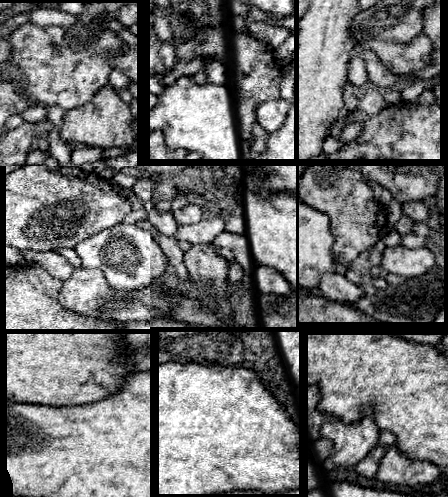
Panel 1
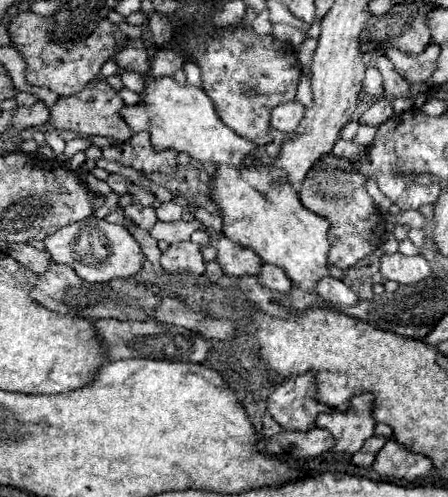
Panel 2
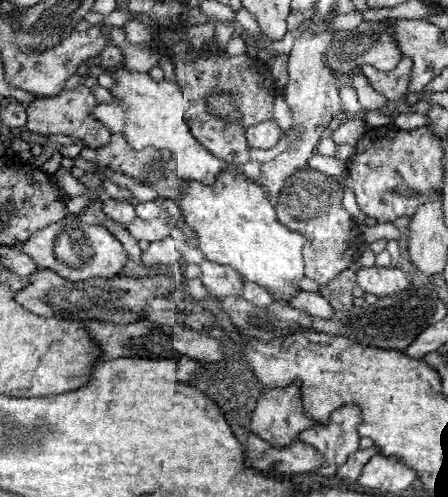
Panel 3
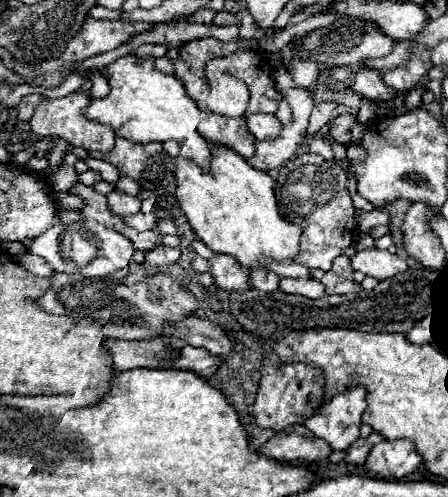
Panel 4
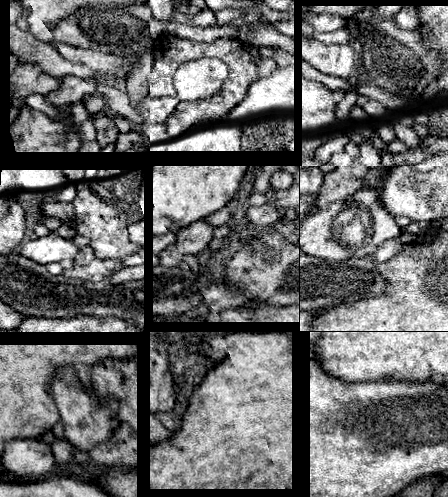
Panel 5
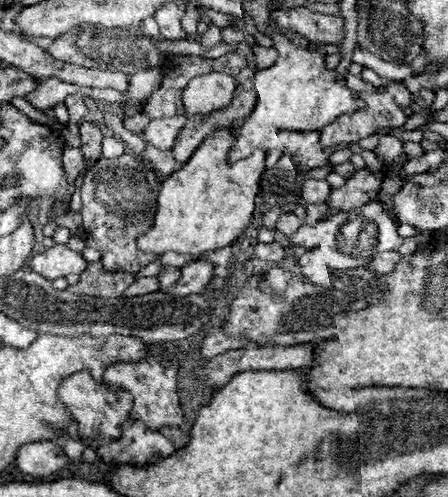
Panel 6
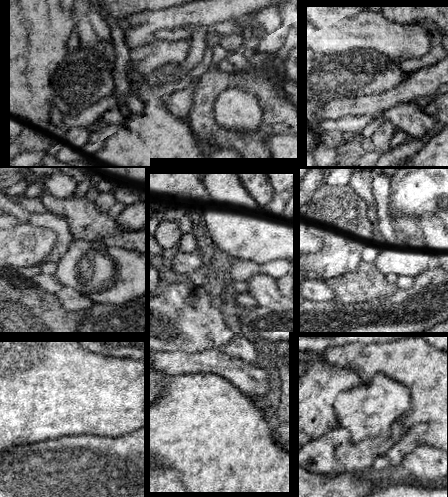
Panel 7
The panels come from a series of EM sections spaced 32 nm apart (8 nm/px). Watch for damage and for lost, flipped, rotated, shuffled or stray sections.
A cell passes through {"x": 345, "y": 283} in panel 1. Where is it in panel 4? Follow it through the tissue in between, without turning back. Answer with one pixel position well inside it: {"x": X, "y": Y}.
{"x": 310, "y": 289}

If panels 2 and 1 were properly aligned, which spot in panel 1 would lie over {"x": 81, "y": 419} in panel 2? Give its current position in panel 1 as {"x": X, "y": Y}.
{"x": 115, "y": 430}

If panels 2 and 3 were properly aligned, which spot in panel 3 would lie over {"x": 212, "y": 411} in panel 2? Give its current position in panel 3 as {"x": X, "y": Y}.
{"x": 196, "y": 430}

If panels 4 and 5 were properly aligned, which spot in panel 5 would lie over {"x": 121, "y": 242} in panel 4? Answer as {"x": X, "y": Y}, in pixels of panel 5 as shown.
{"x": 310, "y": 225}

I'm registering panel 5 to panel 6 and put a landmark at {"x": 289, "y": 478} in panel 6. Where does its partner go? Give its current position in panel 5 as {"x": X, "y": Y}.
{"x": 273, "y": 440}

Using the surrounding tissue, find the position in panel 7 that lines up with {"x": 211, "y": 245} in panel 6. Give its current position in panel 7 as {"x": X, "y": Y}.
{"x": 244, "y": 254}

